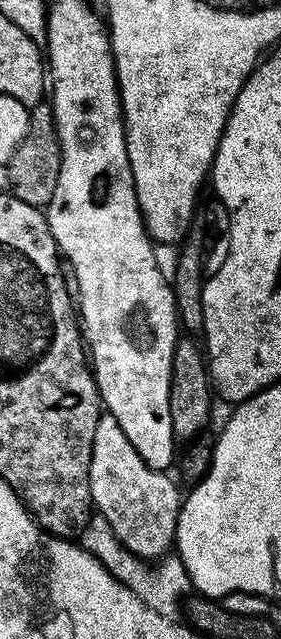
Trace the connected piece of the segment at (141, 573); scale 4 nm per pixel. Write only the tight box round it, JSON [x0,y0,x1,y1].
[80,515,191,615]

